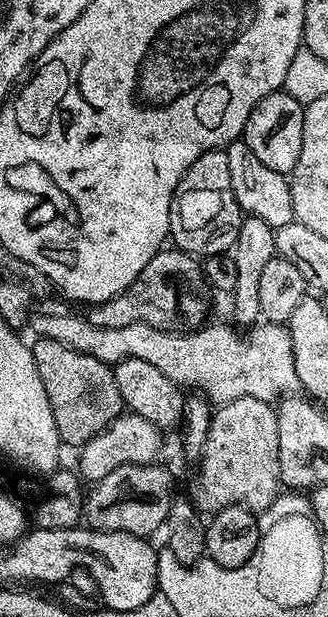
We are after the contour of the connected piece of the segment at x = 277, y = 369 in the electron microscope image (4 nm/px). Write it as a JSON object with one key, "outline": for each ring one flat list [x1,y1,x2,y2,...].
{"outline":[[42,313,36,317,32,326,38,337,56,339,56,343,64,343,64,347,80,351,80,355,92,355,111,367,124,359,144,359,160,375,168,375,180,387,191,385,194,388,191,390,201,391,214,403,241,397,274,403,299,384,290,330,282,323,255,324,247,337,241,337,233,324,207,324,193,331,169,333,140,323,128,327,96,327,85,316,57,317,54,313]]}

